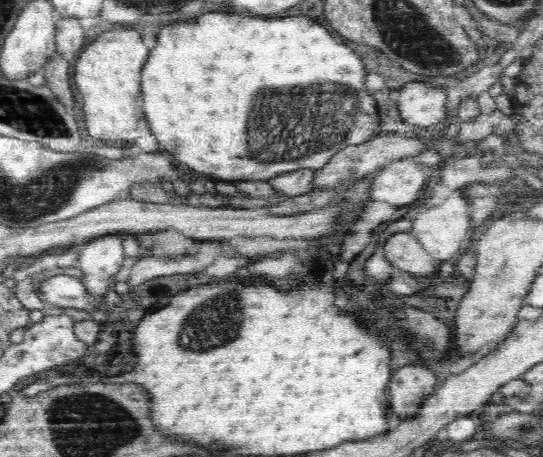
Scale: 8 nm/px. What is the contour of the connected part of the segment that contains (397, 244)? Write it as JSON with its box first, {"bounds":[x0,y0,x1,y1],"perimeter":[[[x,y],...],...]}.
{"bounds":[384,232,436,277],"perimeter":[[[410,232],[391,235],[384,251],[387,260],[396,269],[424,277],[436,272],[435,259]]]}

